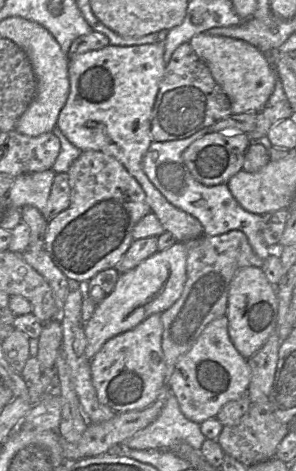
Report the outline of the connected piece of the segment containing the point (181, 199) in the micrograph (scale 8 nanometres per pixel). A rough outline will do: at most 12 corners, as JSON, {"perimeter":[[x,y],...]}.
{"perimeter":[[210,132],[153,141],[143,170],[169,203],[200,221],[205,235],[242,231],[265,260],[261,215],[227,184],[206,186],[183,152]]}

